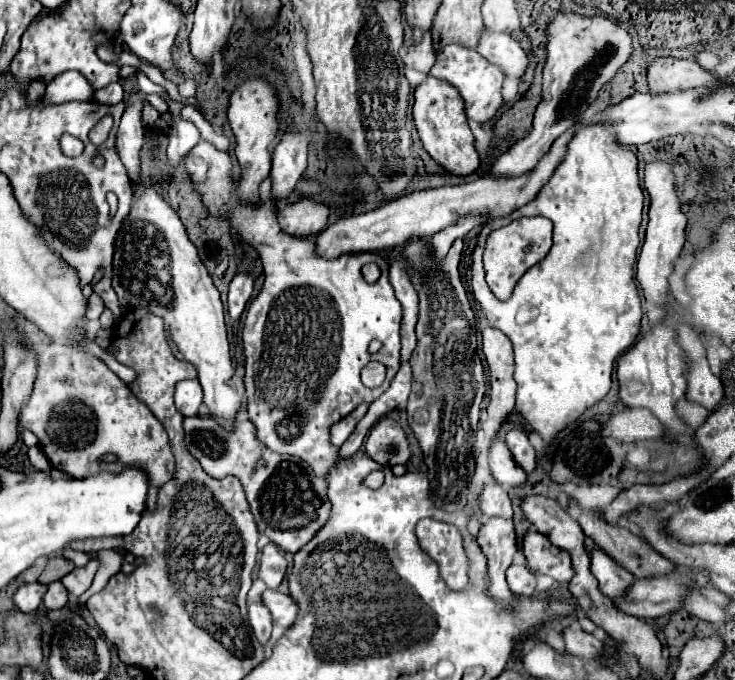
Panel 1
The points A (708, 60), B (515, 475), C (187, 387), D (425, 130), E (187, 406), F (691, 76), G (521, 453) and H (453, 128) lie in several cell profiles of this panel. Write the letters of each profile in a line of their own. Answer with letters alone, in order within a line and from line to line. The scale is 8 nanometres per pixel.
A
B
C E
D H
F
G

